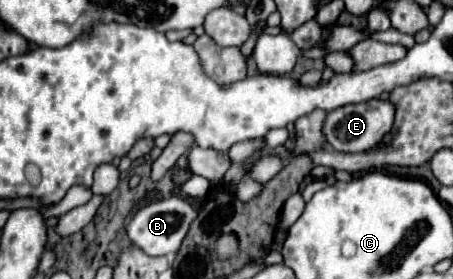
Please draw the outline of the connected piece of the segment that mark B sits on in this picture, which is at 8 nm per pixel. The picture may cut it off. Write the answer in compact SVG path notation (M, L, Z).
M171 194L169 198L141 206L135 212L135 216L125 224L125 232L127 232L127 238L131 240L131 244L139 246L149 256L175 254L189 230L189 224L193 222L193 216L197 216L197 210L179 194Z

